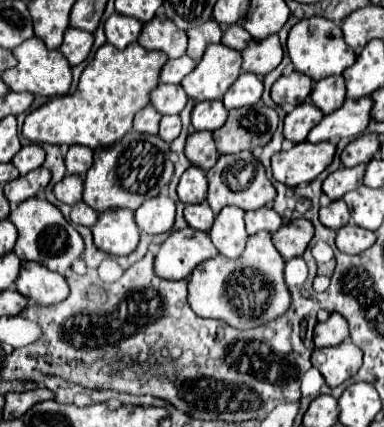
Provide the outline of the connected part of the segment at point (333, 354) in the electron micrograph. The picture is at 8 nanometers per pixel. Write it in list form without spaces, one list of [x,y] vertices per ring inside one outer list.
[[[348,339],[344,345],[314,349],[312,365],[322,373],[328,387],[336,387],[350,379],[362,365],[360,349]]]

